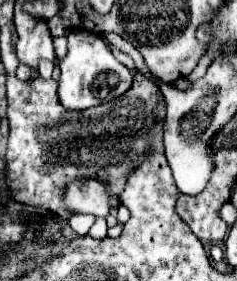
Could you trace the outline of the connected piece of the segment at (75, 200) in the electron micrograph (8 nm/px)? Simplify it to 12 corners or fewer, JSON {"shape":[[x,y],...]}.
{"shape":[[98,180],[68,184],[66,206],[102,218],[108,194]]}

